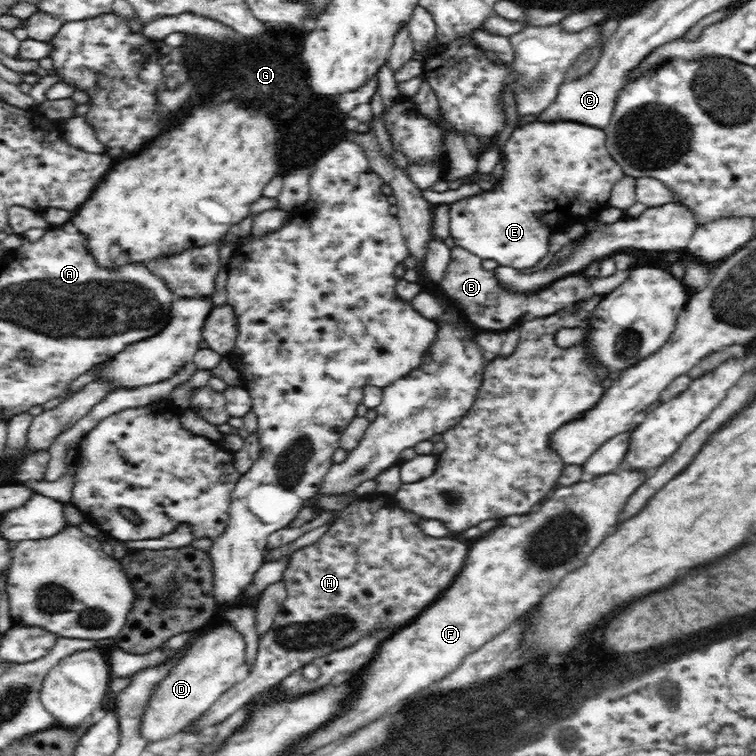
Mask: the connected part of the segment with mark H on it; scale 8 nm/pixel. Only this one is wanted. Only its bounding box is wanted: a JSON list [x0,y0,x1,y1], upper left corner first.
[187,495,468,735]

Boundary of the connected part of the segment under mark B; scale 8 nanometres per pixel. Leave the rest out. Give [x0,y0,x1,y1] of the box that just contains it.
[440,246,594,332]

